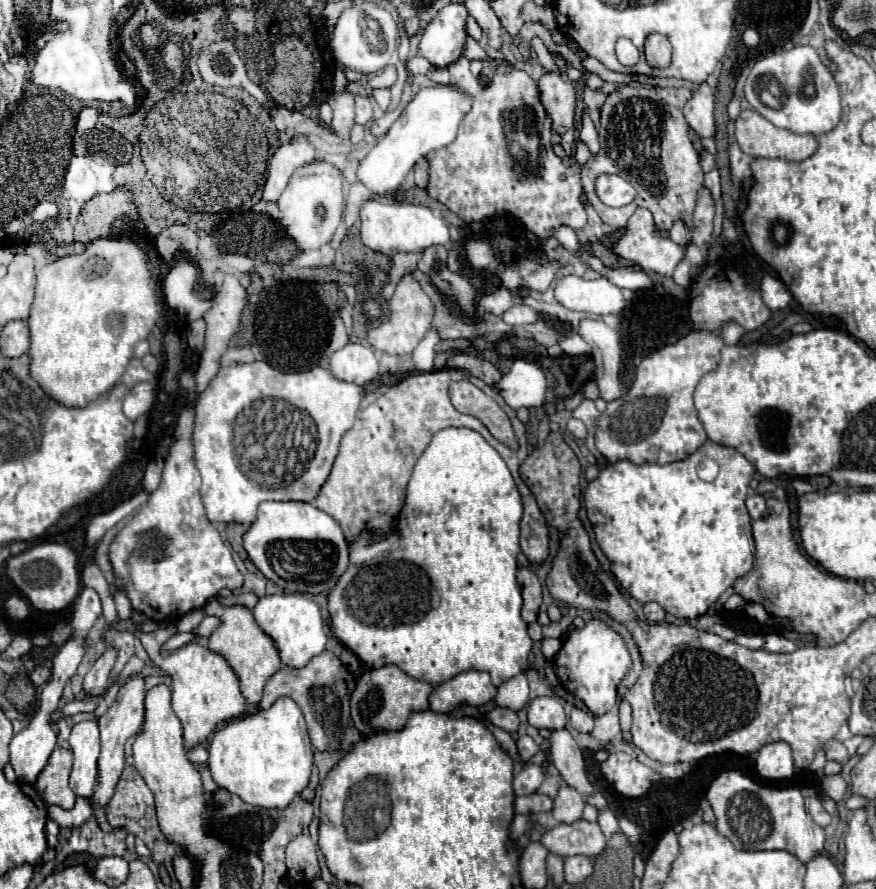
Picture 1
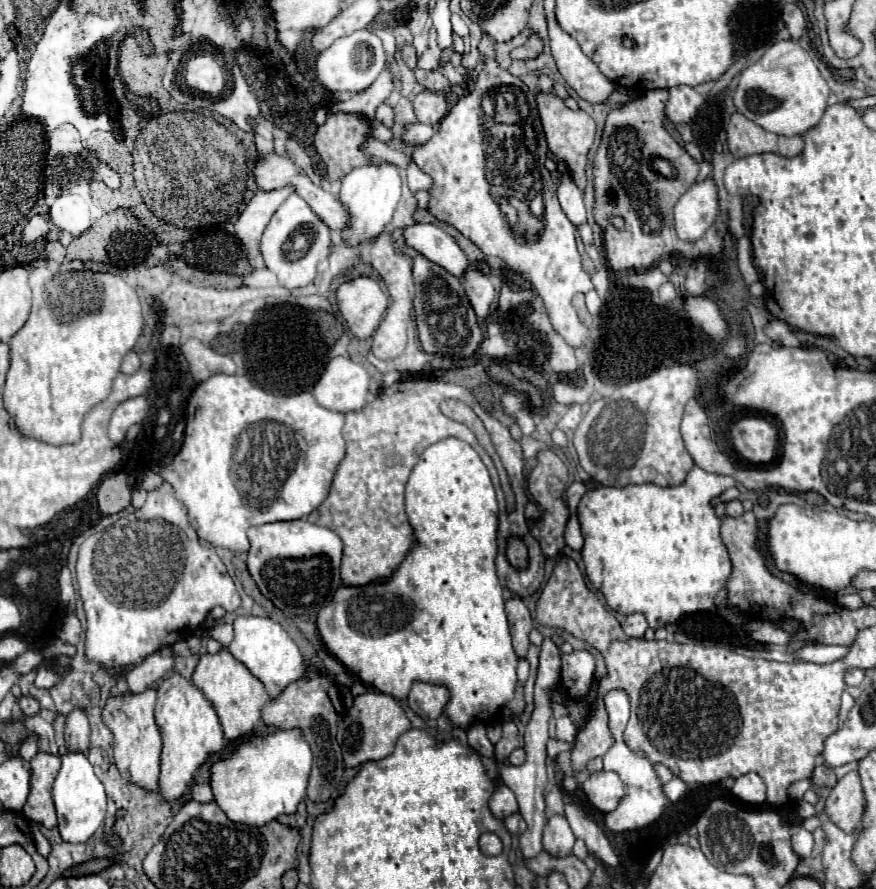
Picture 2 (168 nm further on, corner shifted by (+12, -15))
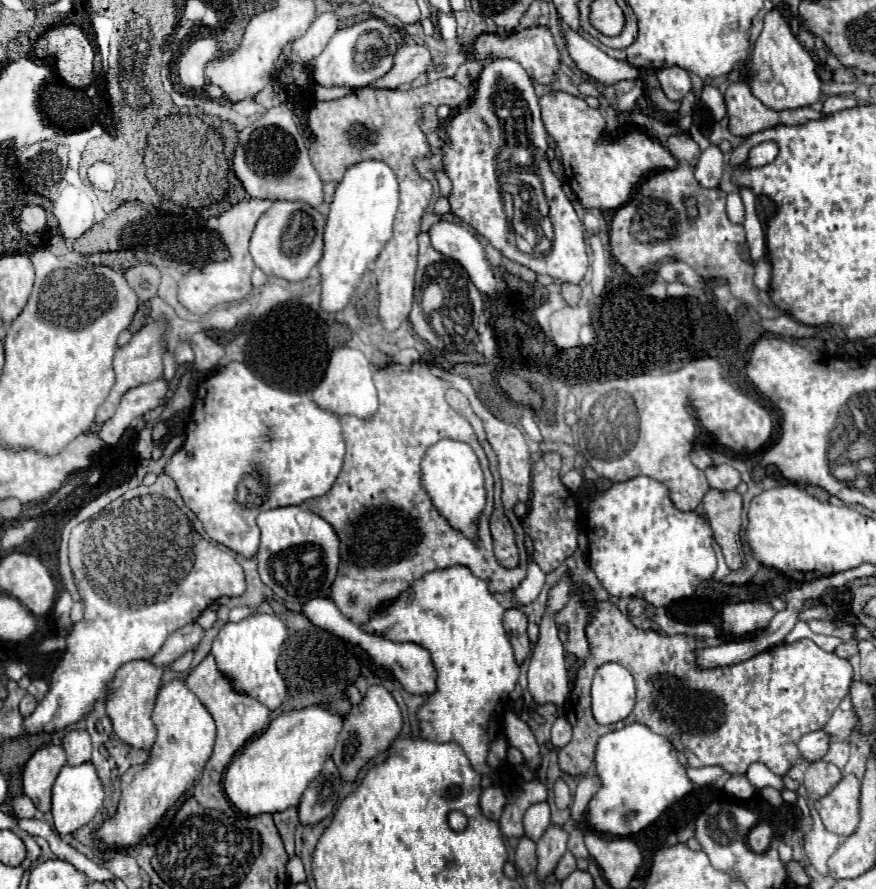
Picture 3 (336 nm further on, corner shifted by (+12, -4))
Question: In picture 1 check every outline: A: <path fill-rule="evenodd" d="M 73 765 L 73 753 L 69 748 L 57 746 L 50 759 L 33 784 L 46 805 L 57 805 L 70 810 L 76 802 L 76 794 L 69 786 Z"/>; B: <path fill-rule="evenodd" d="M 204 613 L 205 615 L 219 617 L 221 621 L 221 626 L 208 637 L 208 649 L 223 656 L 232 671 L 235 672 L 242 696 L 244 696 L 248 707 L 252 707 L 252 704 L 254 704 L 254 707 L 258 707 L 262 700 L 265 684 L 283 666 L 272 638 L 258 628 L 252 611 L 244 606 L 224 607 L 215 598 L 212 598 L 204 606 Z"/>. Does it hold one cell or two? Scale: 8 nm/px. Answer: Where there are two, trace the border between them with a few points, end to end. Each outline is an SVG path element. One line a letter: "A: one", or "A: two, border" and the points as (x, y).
A: one
B: one

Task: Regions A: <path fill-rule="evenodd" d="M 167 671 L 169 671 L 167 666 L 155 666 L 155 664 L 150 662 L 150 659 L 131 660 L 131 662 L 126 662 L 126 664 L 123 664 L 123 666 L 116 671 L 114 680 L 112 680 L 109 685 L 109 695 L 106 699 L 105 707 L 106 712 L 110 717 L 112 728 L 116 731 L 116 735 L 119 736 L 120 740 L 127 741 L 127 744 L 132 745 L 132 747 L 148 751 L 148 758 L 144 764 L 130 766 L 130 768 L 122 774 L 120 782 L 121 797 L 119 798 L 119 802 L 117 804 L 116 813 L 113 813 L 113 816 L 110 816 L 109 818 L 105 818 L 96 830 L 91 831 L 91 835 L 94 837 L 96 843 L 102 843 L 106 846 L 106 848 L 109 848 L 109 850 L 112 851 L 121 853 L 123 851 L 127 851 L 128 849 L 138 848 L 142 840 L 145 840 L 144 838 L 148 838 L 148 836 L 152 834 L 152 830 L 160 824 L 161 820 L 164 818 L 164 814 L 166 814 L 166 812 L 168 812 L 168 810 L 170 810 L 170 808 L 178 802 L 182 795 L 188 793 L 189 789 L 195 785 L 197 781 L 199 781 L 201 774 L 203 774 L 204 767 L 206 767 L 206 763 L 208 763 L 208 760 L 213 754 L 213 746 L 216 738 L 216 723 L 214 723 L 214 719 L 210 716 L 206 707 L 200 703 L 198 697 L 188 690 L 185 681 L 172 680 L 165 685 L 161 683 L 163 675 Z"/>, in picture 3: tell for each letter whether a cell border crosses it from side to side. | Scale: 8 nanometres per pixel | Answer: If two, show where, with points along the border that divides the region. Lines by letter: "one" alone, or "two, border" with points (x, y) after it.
A: two, border (162, 684), (151, 712), (151, 719), (156, 733), (148, 751)

